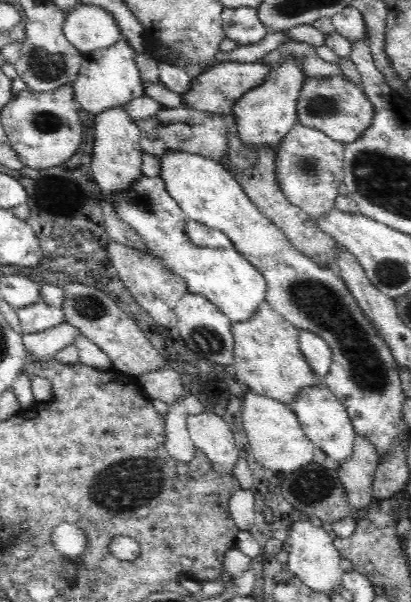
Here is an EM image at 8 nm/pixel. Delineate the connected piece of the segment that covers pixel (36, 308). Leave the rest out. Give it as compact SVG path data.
M42 296L37 300L37 304L17 309L17 313L23 334L38 334L66 322L65 311L49 306Z

